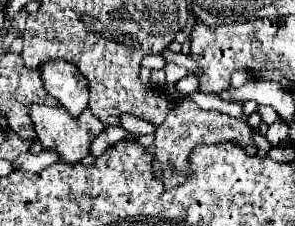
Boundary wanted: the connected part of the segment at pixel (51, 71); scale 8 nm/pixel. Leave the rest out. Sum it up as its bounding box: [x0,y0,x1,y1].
[39,59,87,117]

